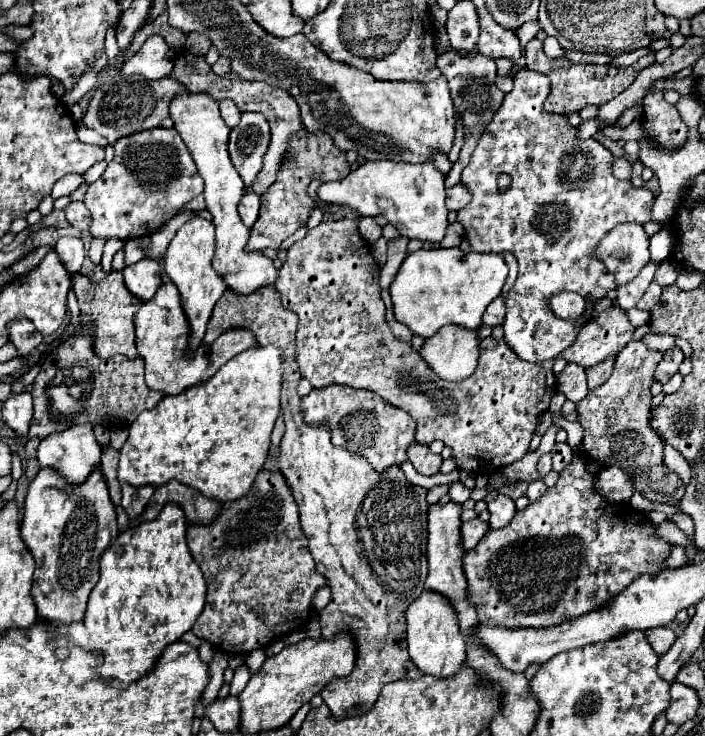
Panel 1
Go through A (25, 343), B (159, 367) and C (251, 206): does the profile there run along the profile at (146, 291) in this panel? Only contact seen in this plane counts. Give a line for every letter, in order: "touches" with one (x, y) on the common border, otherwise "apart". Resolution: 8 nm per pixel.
A: apart
B: touches (153, 294)
C: apart

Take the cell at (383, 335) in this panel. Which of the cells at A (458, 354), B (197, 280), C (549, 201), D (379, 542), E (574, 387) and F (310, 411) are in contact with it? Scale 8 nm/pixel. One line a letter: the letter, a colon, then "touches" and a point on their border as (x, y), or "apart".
A: touches (449, 380)
B: apart
C: touches (519, 356)
D: touches (299, 368)
E: touches (556, 383)
F: touches (379, 397)

